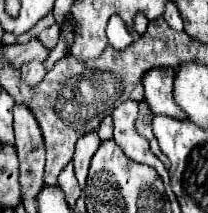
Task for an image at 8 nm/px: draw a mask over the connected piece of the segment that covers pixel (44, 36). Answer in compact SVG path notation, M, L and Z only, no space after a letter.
M52 25L52 27L44 29L42 33L38 33L38 39L40 39L40 41L44 43L44 47L48 47L48 49L52 49L52 47L56 45L58 37L60 37L60 27L58 27L58 25Z

